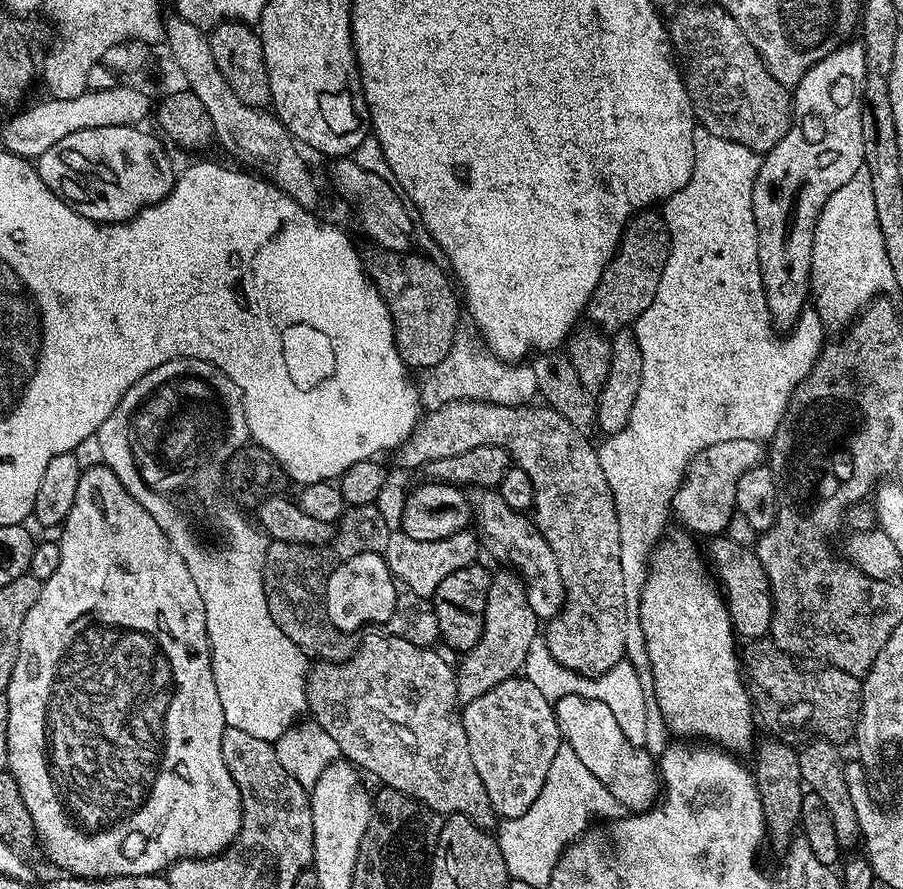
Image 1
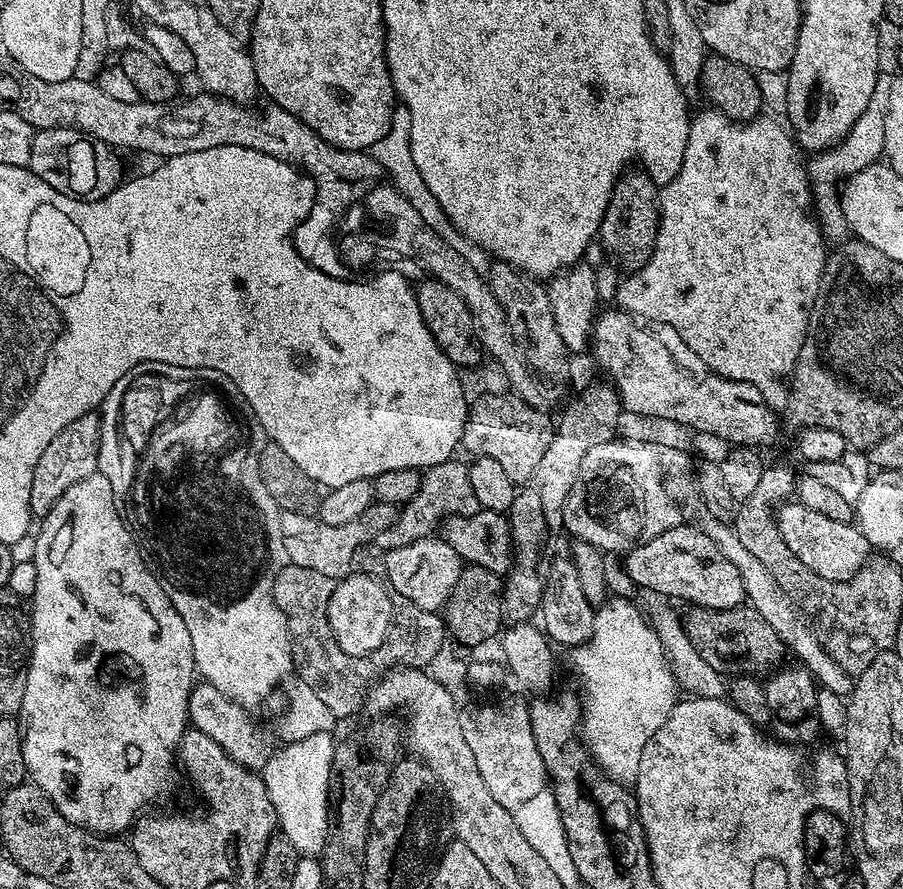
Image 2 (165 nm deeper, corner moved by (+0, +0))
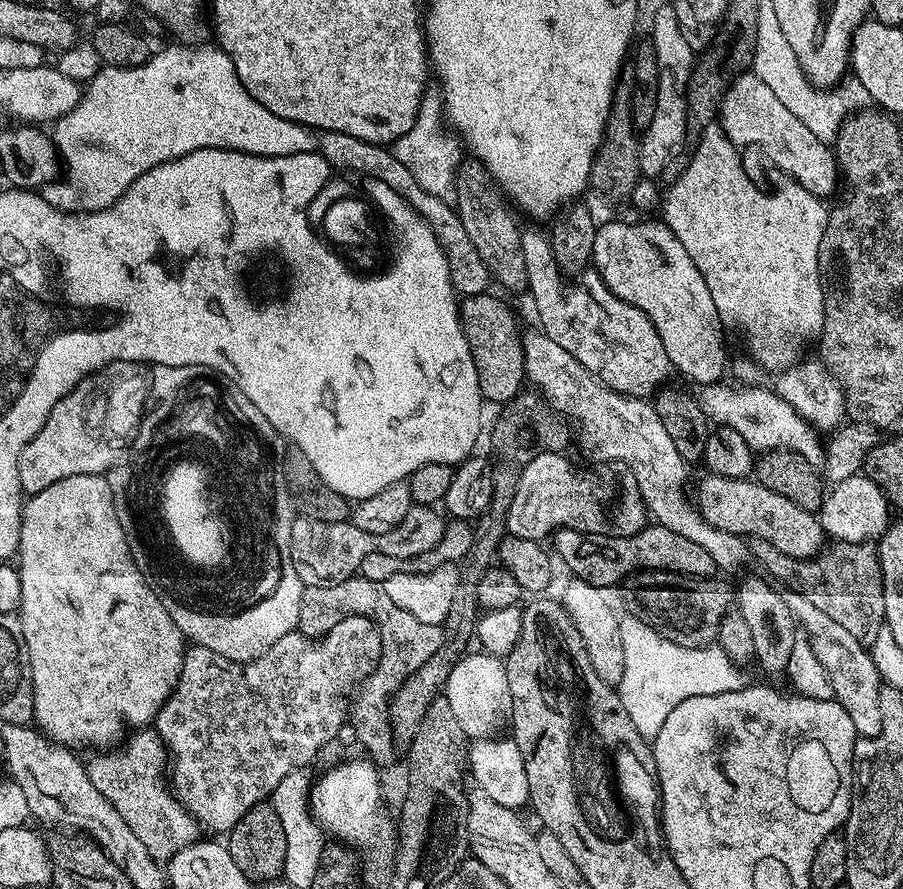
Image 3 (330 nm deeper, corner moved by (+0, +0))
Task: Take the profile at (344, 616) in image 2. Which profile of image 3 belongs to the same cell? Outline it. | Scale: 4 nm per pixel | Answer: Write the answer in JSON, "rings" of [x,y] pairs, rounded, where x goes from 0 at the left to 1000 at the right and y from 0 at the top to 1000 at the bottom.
{"rings":[[[389,693],[379,700],[374,700],[364,706],[361,714],[347,719],[343,715],[336,715],[332,710],[312,713],[299,731],[295,731],[286,740],[280,742],[256,742],[246,740],[246,736],[237,736],[237,731],[228,731],[216,727],[209,728],[204,736],[202,754],[195,768],[195,775],[188,781],[188,785],[175,799],[171,811],[173,825],[181,830],[183,839],[186,841],[188,852],[188,890],[206,912],[217,921],[218,928],[223,933],[231,931],[235,936],[251,938],[257,930],[266,924],[268,916],[277,911],[283,904],[291,904],[300,897],[301,891],[317,875],[317,871],[336,865],[337,859],[341,859],[380,819],[383,819],[383,802],[388,792],[381,783],[389,784],[392,775],[403,768],[403,764],[410,759],[419,749],[420,737],[422,735],[423,721],[420,718],[419,709],[412,697],[405,693]]]}

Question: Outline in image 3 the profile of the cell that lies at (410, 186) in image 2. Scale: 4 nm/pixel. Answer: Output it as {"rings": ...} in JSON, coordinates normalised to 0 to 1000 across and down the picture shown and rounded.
{"rings":[[[476,97],[471,100],[467,111],[464,115],[463,133],[458,142],[445,151],[445,154],[435,159],[434,170],[441,182],[454,192],[454,196],[462,201],[467,214],[475,215],[482,222],[488,223],[498,231],[504,231],[504,190],[512,173],[511,159],[497,147],[489,150],[492,143],[491,134],[491,105],[484,98]]]}

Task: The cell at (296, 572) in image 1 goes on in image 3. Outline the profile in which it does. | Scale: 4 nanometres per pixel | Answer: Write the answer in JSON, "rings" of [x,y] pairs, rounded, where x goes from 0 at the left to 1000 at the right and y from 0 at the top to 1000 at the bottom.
{"rings":[[[398,646],[370,659],[338,660],[334,677],[330,682],[328,705],[336,715],[353,718],[361,714],[364,706],[389,693],[405,693],[412,697],[423,721],[419,749],[398,771],[389,789],[388,819],[394,822],[395,835],[409,846],[404,847],[417,861],[424,862],[433,853],[436,843],[434,818],[430,816],[430,792],[445,767],[450,767],[450,763],[454,763],[454,758],[458,758],[458,754],[463,754],[463,749],[467,749],[467,745],[472,745],[472,740],[485,731],[489,723],[489,705],[464,699],[458,691],[451,690],[445,682],[433,676],[425,658],[410,655]]]}

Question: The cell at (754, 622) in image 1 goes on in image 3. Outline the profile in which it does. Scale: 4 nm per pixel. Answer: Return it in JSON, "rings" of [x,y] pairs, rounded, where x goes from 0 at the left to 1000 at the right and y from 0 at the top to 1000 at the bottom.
{"rings":[[[715,592],[710,598],[697,603],[649,601],[630,594],[619,594],[609,604],[609,616],[618,630],[620,624],[621,632],[633,642],[632,647],[637,651],[653,655],[666,664],[673,664],[677,657],[685,658],[700,645],[710,641],[776,650],[787,649],[794,642],[793,634],[786,623],[777,619],[777,614],[764,610],[764,605],[746,601],[746,596],[730,592]]]}

